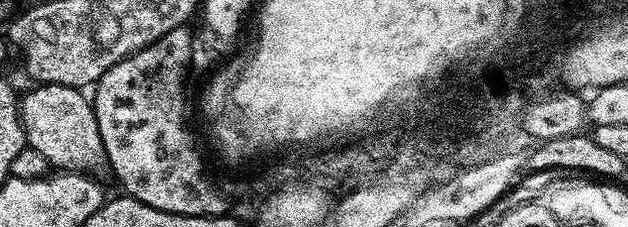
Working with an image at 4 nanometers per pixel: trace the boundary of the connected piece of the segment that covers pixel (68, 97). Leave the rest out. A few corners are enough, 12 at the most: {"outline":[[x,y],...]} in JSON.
{"outline":[[76,87],[21,96],[26,142],[51,168],[106,163],[94,104]]}

